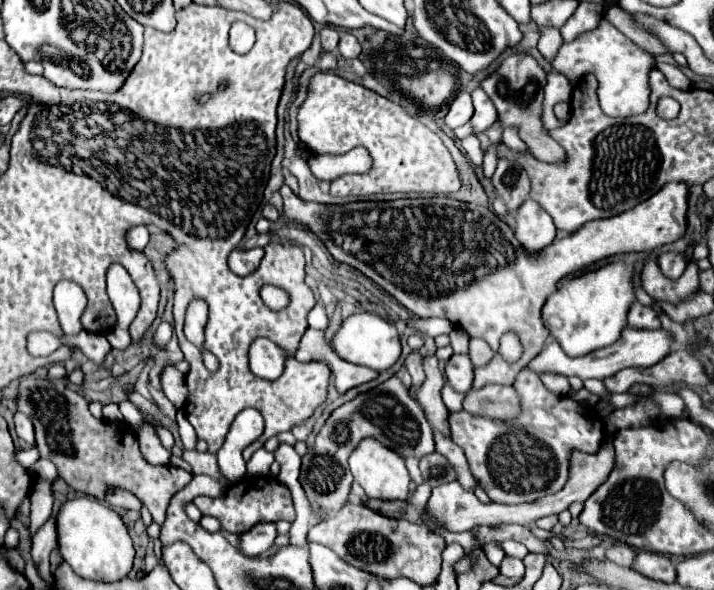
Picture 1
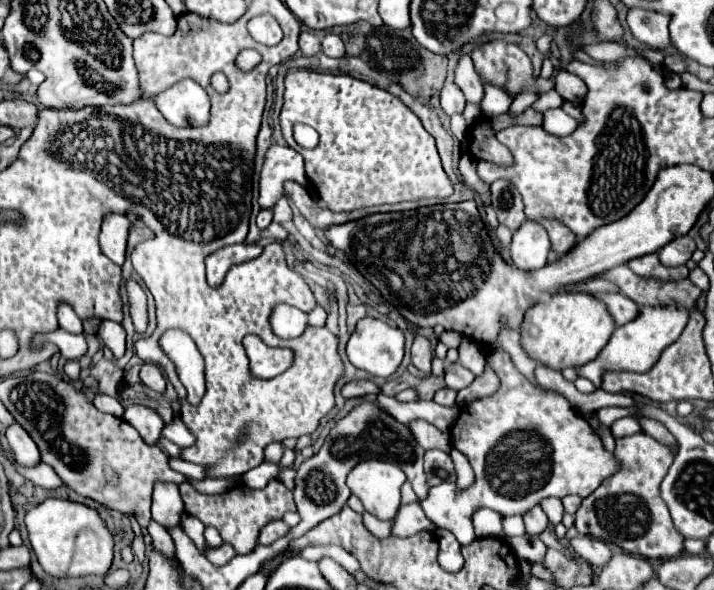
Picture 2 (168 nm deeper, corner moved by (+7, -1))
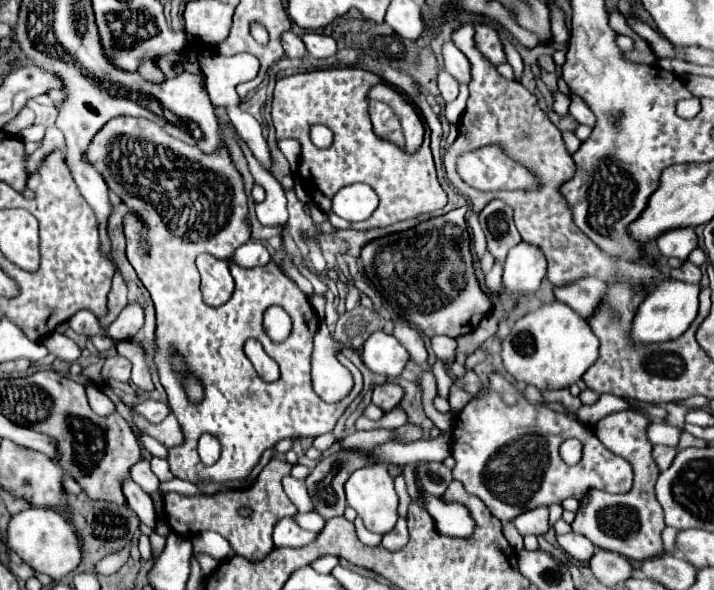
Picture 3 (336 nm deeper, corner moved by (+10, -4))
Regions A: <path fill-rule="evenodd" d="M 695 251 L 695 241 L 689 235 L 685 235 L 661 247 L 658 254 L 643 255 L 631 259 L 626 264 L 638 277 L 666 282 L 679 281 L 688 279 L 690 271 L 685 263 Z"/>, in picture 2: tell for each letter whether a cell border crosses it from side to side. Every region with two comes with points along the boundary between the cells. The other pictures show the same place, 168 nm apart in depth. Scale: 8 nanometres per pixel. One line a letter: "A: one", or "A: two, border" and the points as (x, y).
A: two, border (658, 254), (657, 258), (664, 266), (684, 266)

